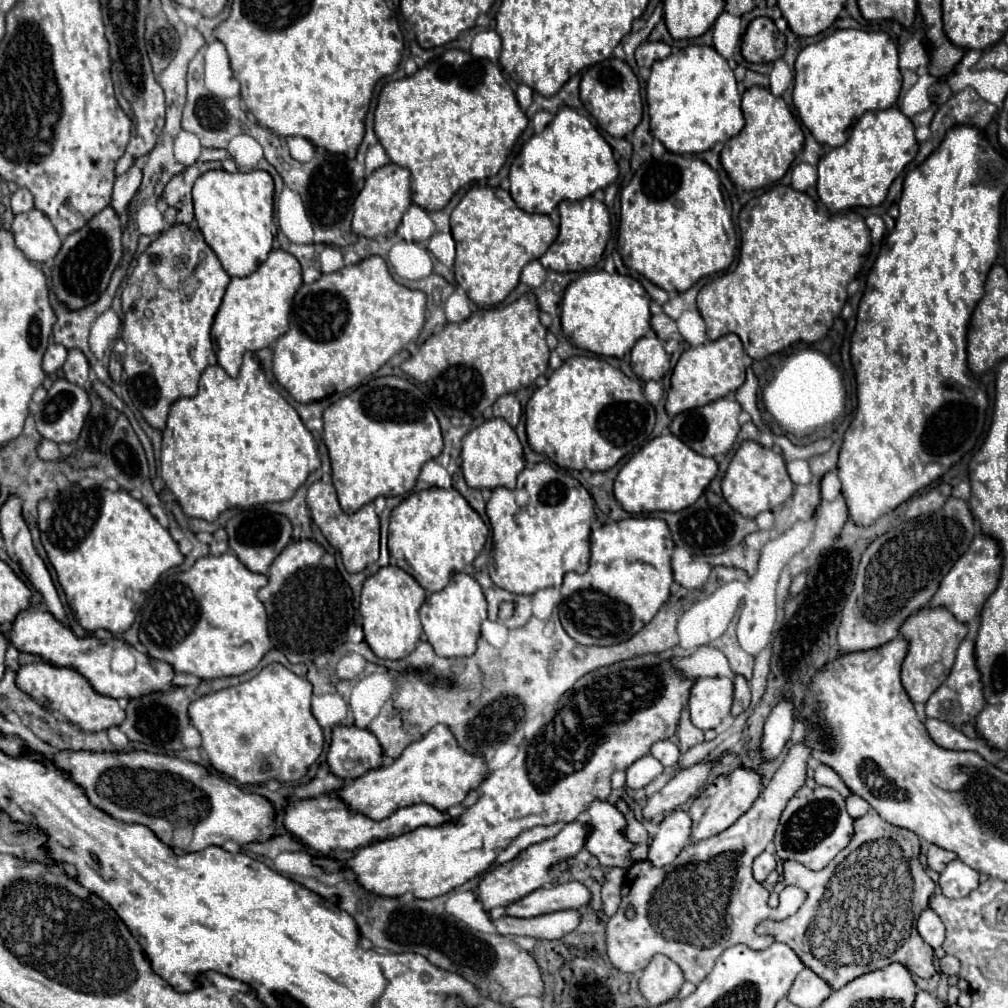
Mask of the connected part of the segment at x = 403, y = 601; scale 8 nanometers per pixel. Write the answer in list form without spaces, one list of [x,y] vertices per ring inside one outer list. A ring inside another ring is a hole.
[[[385,566],[377,574],[365,580],[358,612],[362,618],[365,642],[369,644],[375,656],[389,658],[389,660],[401,660],[413,652],[415,644],[423,636],[419,608],[425,602],[425,598],[427,594],[417,584],[417,580],[397,566]]]

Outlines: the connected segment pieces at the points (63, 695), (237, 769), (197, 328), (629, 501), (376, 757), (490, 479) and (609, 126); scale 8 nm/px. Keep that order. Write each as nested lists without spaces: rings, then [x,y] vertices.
[[[37,660],[37,662],[25,664],[17,670],[15,682],[17,682],[19,690],[29,694],[31,698],[47,700],[53,710],[63,714],[69,722],[77,724],[85,732],[101,732],[111,726],[119,726],[121,720],[125,720],[125,710],[119,706],[119,702],[115,698],[97,694],[91,688],[91,684],[79,672],[75,672],[71,668],[57,668],[49,662]]]
[[[269,664],[255,678],[243,684],[191,702],[189,718],[203,738],[201,746],[207,752],[211,766],[217,772],[235,778],[239,784],[263,784],[267,780],[297,782],[307,774],[307,768],[323,750],[323,730],[311,714],[311,682],[299,678],[283,664]]]
[[[175,224],[171,226],[167,232],[163,232],[155,242],[151,242],[151,246],[137,258],[137,266],[133,268],[131,276],[127,278],[127,286],[123,288],[123,296],[121,296],[121,302],[123,302],[123,312],[125,312],[125,320],[123,320],[123,342],[127,344],[127,352],[123,356],[123,370],[127,376],[127,388],[129,388],[129,396],[135,404],[135,408],[141,412],[141,416],[147,420],[149,426],[153,426],[155,430],[163,432],[165,430],[165,422],[167,422],[167,414],[169,414],[169,408],[171,404],[177,400],[177,398],[189,398],[189,396],[195,396],[197,394],[197,382],[199,382],[199,376],[201,372],[207,368],[207,366],[213,366],[217,362],[215,358],[215,352],[213,352],[213,342],[211,342],[211,324],[213,324],[213,318],[221,306],[221,300],[223,300],[223,294],[229,286],[229,274],[223,270],[221,262],[217,260],[215,252],[209,248],[209,244],[205,244],[203,240],[203,234],[199,232],[199,228],[195,224]]]
[[[661,434],[647,442],[637,454],[623,464],[615,478],[613,494],[617,502],[629,514],[643,512],[679,512],[689,504],[697,502],[701,492],[717,474],[717,462],[713,458],[693,452],[685,442],[673,434]]]
[[[357,726],[333,728],[327,766],[335,776],[343,780],[355,780],[365,772],[379,768],[381,760],[383,750],[369,730],[361,730]]]
[[[501,418],[485,420],[481,426],[473,428],[463,438],[463,450],[461,450],[461,470],[465,476],[467,486],[471,488],[515,488],[517,474],[523,470],[525,458],[523,458],[523,446],[515,434],[515,430]]]
[[[607,58],[599,64],[593,64],[587,68],[587,72],[581,78],[581,102],[587,108],[587,112],[595,118],[601,130],[615,138],[629,136],[633,128],[641,122],[643,116],[643,100],[639,92],[639,82],[633,70],[627,66],[627,62],[617,58]]]

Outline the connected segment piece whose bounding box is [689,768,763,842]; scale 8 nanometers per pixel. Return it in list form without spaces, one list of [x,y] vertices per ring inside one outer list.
[[[735,768],[731,774],[727,776],[719,776],[715,782],[711,782],[705,790],[701,790],[697,794],[697,798],[693,800],[693,806],[689,810],[689,816],[693,820],[693,842],[701,842],[705,838],[711,838],[723,830],[727,830],[739,816],[743,816],[753,802],[757,800],[759,792],[761,792],[761,778],[759,774],[747,770],[747,768]]]

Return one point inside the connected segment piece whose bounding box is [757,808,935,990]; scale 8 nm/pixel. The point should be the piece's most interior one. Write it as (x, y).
(861, 912)

